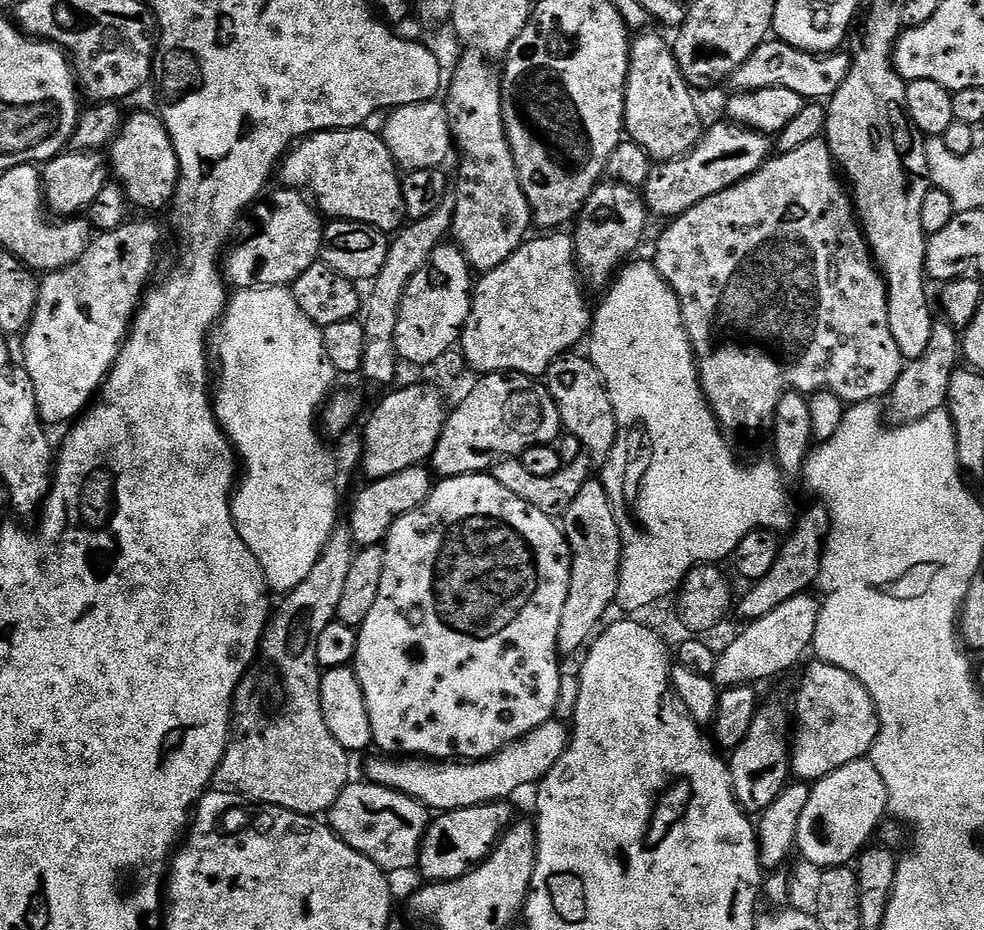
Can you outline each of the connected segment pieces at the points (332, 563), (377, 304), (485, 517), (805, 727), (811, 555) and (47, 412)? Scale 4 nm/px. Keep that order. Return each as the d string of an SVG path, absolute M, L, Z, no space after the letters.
M337 526L306 582L275 605L260 642L260 652L280 675L285 704L280 712L268 712L264 696L252 678L240 681L232 700L228 745L214 777L217 789L236 792L248 802L272 804L303 816L319 817L334 806L338 794L350 783L350 753L330 734L326 718L322 718L318 637L336 619L338 602L357 551L352 531L347 526Z
M455 195L442 198L442 206L438 210L426 214L426 218L418 218L407 226L401 227L391 237L386 254L386 262L382 270L371 281L372 293L367 293L366 307L362 312L362 323L366 334L366 351L362 354L361 377L365 376L372 384L395 385L400 360L396 355L396 331L398 330L398 314L400 303L406 294L406 286L410 286L410 278L426 266L426 258L434 254L436 247L449 239L454 218Z
M474 472L471 476L449 476L433 487L425 504L419 504L410 510L410 514L402 514L402 518L394 522L382 547L382 583L373 609L366 622L359 626L360 637L354 661L354 671L370 714L372 743L377 749L380 747L381 753L429 760L485 760L557 715L562 659L558 651L558 626L562 622L562 606L566 606L566 594L570 590L572 551L568 548L563 527L553 517L542 514L542 510L530 506L530 502L522 502L522 498L510 494L510 490L503 488L491 474Z
M812 662L800 680L794 704L794 739L790 744L790 772L797 781L815 782L834 770L871 753L880 722L876 704L866 686L846 670L823 662Z
M816 502L816 505L801 520L799 517L795 521L794 531L791 533L793 536L789 540L785 539L780 545L778 562L774 562L774 570L770 570L766 578L755 581L749 587L752 589L741 600L739 597L738 612L740 608L741 614L746 618L745 621L751 622L778 610L782 602L790 602L790 598L808 592L811 584L813 587L819 581L829 527L828 506L823 502Z
M129 219L118 230L93 235L88 251L70 266L49 272L40 280L40 298L27 332L23 333L22 367L30 374L36 391L40 418L45 425L75 421L93 403L104 377L114 366L120 347L128 337L128 329L136 316L156 268L156 251L160 248L160 228L148 220Z

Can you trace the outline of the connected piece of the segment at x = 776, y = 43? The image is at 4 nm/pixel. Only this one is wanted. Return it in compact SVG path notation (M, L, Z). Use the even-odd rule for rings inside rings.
M769 39L746 62L735 74L730 77L733 89L742 92L753 92L754 90L766 90L767 88L785 88L794 90L794 94L803 96L808 102L827 101L846 82L846 74L852 65L847 55L837 50L827 54L815 52L803 52L794 46L784 43L783 40Z

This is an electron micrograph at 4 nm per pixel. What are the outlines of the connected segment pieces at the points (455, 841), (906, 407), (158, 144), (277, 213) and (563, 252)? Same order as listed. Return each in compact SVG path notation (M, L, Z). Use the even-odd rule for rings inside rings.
M508 802L479 804L456 808L453 812L439 813L429 823L424 842L420 847L418 872L425 876L423 879L428 882L457 880L487 860L493 848L499 844L501 836L514 823L510 805Z
M940 318L935 321L930 330L930 342L926 350L918 358L907 361L890 393L892 412L897 421L909 424L915 420L926 418L926 414L941 411L947 405L950 377L962 360L962 340L957 329L947 320Z
M136 112L133 116L131 113L121 126L120 135L112 141L111 152L111 175L124 187L133 209L145 208L148 212L156 212L171 205L180 184L180 163L170 134L157 113L156 116L152 112Z
M279 191L273 194L272 200L265 199L255 205L254 213L260 225L253 230L252 237L245 244L233 250L229 260L227 257L223 261L227 283L233 289L254 288L261 284L290 286L320 260L320 247L326 227L321 213L303 191Z
M567 231L529 238L502 266L483 273L472 290L472 309L458 341L459 351L464 351L463 362L476 374L489 372L521 372L527 376L543 377L560 356L571 353L576 343L583 341L590 331L594 315L584 297L585 285L576 262L576 242Z

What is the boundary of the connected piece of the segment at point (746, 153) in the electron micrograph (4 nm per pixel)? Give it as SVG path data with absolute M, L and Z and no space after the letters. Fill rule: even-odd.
M723 123L716 124L713 128L711 125L684 156L653 163L642 189L644 205L653 217L661 216L664 222L671 222L677 216L686 214L690 206L698 206L702 198L710 198L742 182L769 160L770 140L765 133L743 128L741 124Z

